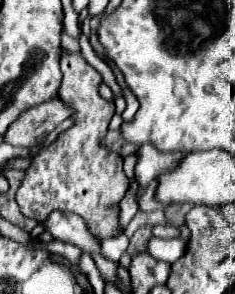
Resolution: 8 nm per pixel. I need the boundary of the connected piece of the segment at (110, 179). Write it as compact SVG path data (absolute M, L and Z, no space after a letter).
M82 52L64 54L60 68L64 70L64 82L58 90L58 96L72 110L74 124L38 152L26 170L26 176L16 192L16 200L22 214L36 218L38 222L44 222L52 210L76 212L84 218L90 232L98 240L110 238L118 234L116 206L128 190L122 158L100 144L108 132L110 118L114 116L114 102L108 102L98 94L102 76L84 60Z

